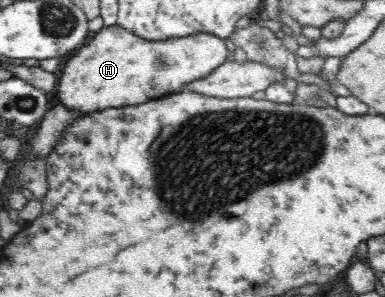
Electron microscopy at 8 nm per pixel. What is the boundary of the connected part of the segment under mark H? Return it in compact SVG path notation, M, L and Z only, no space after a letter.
M116 23L113 26L104 26L100 31L90 34L78 53L67 61L61 74L58 75L60 81L58 81L56 97L64 107L81 113L82 116L108 108L134 106L158 99L160 96L180 93L188 83L210 75L228 57L225 39L212 33L196 33L186 37L176 37L176 39L172 37L166 41L154 41L142 39Z

